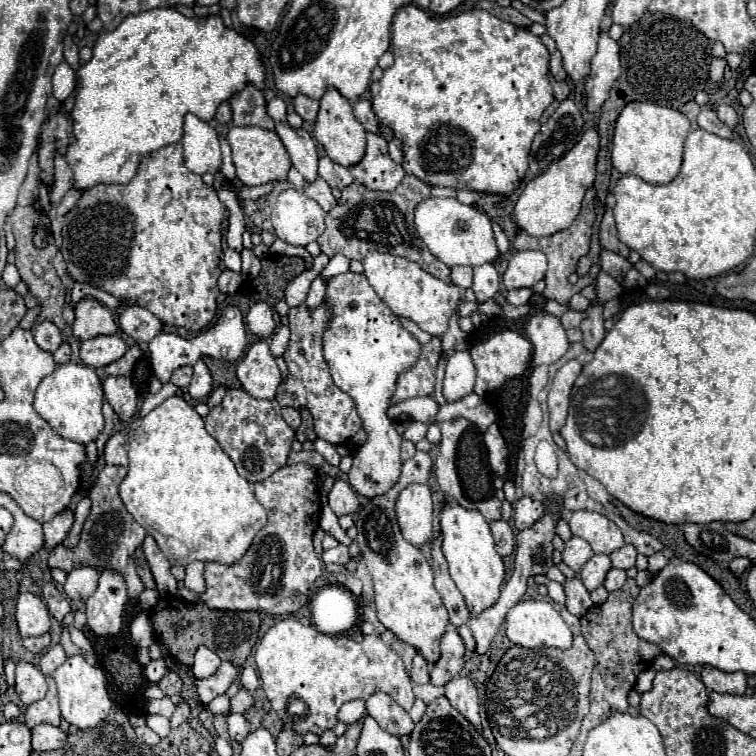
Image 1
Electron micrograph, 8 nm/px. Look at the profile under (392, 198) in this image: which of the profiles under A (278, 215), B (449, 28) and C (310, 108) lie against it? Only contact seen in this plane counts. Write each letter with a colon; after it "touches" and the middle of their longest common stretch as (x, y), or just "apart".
A: touches (324, 227)
B: touches (430, 184)
C: apart

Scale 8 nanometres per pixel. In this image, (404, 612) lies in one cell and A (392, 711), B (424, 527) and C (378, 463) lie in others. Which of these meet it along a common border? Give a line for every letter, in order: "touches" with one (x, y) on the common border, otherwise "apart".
A: apart
B: touches (396, 516)
C: touches (390, 488)

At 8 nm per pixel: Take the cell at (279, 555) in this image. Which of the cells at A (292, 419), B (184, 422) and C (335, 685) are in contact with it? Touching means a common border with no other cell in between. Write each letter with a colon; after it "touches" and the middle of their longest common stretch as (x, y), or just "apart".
A: apart
B: touches (253, 537)
C: touches (285, 616)

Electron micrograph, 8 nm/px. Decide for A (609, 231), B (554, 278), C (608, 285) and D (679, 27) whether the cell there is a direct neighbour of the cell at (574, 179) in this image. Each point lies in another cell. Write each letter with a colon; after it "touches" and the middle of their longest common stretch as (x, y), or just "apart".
A: apart
B: touches (560, 230)
C: apart
D: touches (596, 156)

